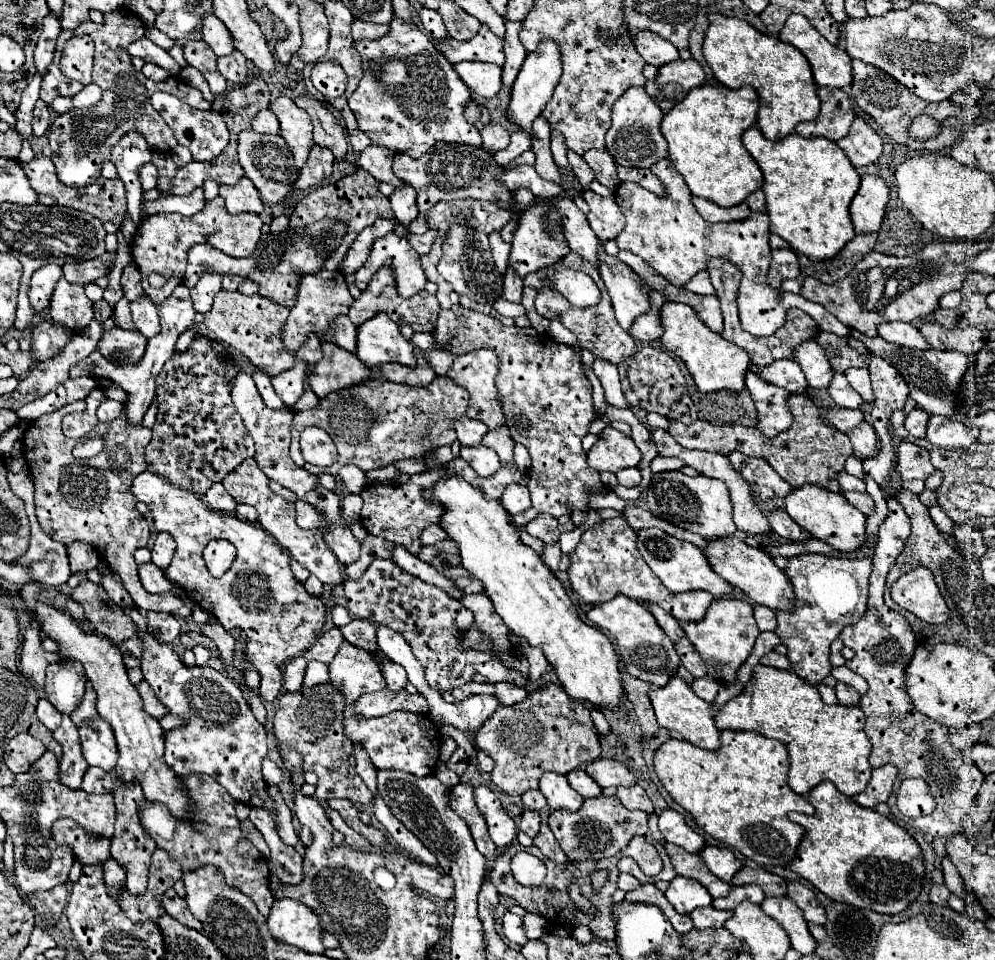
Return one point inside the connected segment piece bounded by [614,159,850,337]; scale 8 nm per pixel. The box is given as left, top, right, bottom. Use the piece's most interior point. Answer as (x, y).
(667, 232)

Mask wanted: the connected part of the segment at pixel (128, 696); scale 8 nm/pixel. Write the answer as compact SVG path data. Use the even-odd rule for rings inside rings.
M38 605L34 619L40 623L40 631L54 639L60 647L58 655L60 657L74 657L76 661L82 663L86 677L92 681L94 691L98 693L98 713L110 721L112 731L116 735L118 743L118 765L116 773L120 781L132 781L136 779L144 791L144 797L148 801L160 801L164 803L170 813L178 819L188 815L188 807L192 801L186 797L184 785L180 783L180 777L172 773L172 769L164 763L164 729L160 727L158 721L154 721L142 707L142 699L136 691L136 687L130 683L126 677L126 667L122 661L120 649L106 637L100 637L96 633L84 633L76 621L70 619L68 613L62 613L54 607Z

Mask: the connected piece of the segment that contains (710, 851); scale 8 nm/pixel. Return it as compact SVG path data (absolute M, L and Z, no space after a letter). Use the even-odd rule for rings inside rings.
M704 847L700 857L706 861L708 869L726 883L732 883L732 877L742 869L742 861L726 847Z

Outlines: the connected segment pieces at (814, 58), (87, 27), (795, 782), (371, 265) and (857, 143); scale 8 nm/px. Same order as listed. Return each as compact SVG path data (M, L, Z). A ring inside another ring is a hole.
M790 15L778 35L784 43L794 45L796 49L802 51L802 55L808 59L814 75L814 83L820 87L848 87L852 83L852 59L846 55L846 51L838 49L836 45L828 43L812 25L806 17L802 15Z
M116 9L112 13L106 13L104 23L100 23L100 25L92 23L88 19L88 21L82 21L74 30L62 30L56 41L52 65L48 67L48 71L44 75L44 81L42 81L42 89L40 89L40 99L46 101L46 105L50 105L58 95L72 97L72 95L76 95L78 91L82 90L82 85L78 81L72 81L68 77L64 77L58 67L64 41L74 35L90 35L92 37L95 44L92 79L93 83L100 85L102 99L96 107L74 109L74 111L68 111L68 113L56 117L56 121L52 123L52 127L48 131L48 141L50 141L50 147L54 151L52 161L58 169L58 179L64 185L86 187L86 185L94 183L100 177L102 163L110 157L112 145L118 143L118 139L122 135L130 133L130 131L142 133L144 139L148 141L148 145L156 151L172 151L178 145L176 137L168 129L162 115L158 111L154 111L154 107L150 105L150 97L156 91L176 95L178 99L186 101L190 107L196 107L196 109L212 109L212 103L208 103L196 87L184 83L180 77L178 79L168 77L162 83L156 83L156 81L150 81L150 79L142 77L142 73L132 67L132 57L130 57L126 47L132 41L142 39L146 35L146 27L136 17L136 13L132 13L128 9Z
M756 665L744 691L730 699L714 715L718 729L756 731L764 737L778 739L790 755L788 785L798 795L808 795L818 783L832 781L848 797L858 795L870 781L868 755L872 743L864 733L864 715L860 707L826 705L816 687L802 681L794 671Z
M386 235L374 243L370 259L366 261L366 265L362 269L356 271L354 285L360 291L364 291L368 287L372 275L384 265L388 265L392 269L396 287L398 287L398 295L404 299L410 299L414 293L422 291L428 281L422 271L422 265L420 265L420 255L412 249L408 239L396 237L396 235Z
M862 117L854 119L850 133L840 139L838 145L848 155L854 167L870 165L882 153L882 137Z

